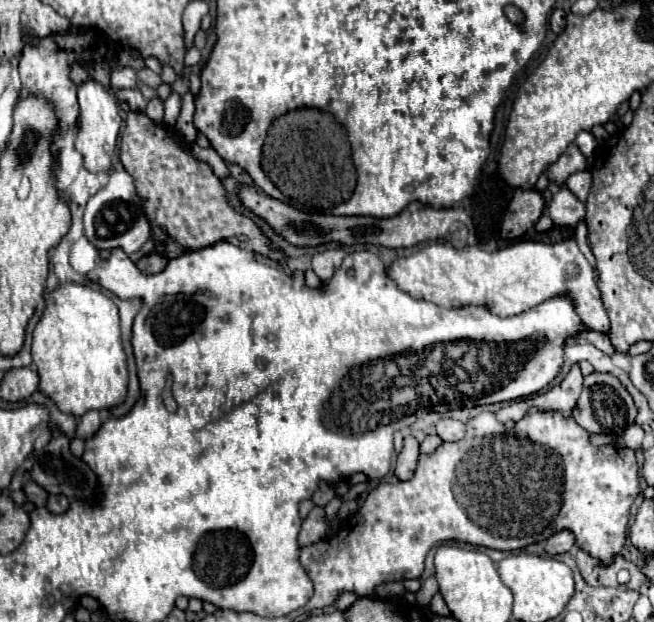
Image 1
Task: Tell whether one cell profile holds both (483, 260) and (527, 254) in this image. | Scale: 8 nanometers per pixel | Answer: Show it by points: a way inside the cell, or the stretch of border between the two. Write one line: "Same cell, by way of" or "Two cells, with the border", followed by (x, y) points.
Same cell, by way of (505, 265)

